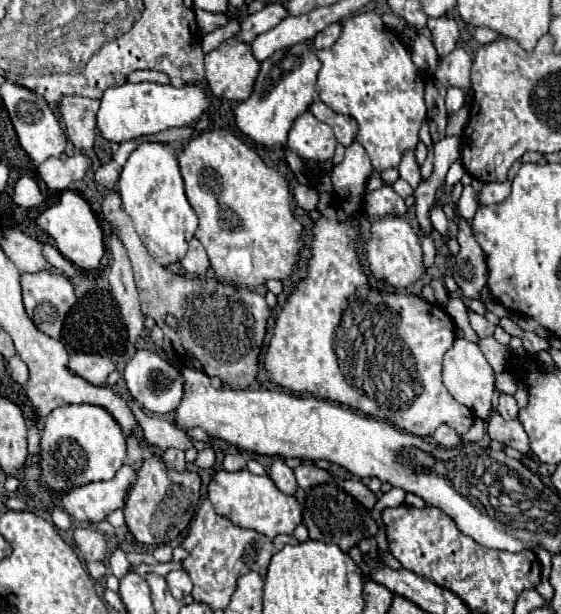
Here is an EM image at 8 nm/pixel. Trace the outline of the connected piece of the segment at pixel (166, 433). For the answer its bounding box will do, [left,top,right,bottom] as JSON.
[123,398,191,450]

